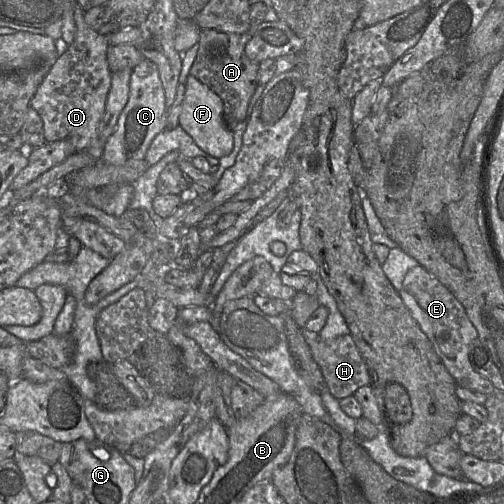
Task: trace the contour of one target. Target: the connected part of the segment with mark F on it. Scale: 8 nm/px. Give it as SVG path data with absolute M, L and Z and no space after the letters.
M189 75L186 81L186 93L182 104L179 125L192 137L200 149L215 158L225 157L233 149L233 131L230 131L225 125L222 100L192 75Z

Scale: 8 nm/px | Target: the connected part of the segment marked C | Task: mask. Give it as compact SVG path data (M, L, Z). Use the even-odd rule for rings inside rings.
M144 58L133 69L128 102L119 116L114 133L106 143L101 161L124 166L145 160L152 141L167 128L167 117L168 108L158 67Z

